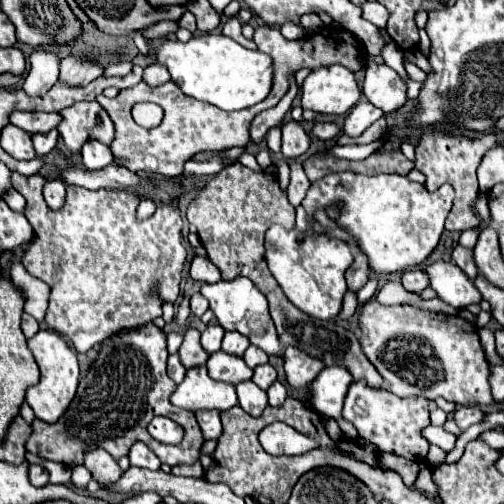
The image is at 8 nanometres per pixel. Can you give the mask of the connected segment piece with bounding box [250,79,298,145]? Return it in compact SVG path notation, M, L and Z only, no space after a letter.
M292 79L292 81L290 81L290 91L280 99L280 103L278 103L276 107L268 109L268 111L258 113L258 115L254 117L254 121L252 121L252 125L250 125L250 141L252 141L252 143L258 145L258 143L264 139L264 135L268 133L268 129L272 129L272 127L276 127L276 125L282 123L286 111L292 107L292 99L296 97L296 91L298 91L298 89L296 89L296 81Z

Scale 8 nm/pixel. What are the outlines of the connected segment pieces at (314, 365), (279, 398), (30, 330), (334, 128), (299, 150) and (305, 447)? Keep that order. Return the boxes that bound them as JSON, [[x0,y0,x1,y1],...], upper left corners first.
[[284,347,324,389],[266,381,286,407],[22,313,40,339],[312,123,340,141],[282,121,310,159],[260,423,318,455]]

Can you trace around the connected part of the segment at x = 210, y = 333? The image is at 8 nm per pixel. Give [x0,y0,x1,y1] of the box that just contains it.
[202,323,224,353]

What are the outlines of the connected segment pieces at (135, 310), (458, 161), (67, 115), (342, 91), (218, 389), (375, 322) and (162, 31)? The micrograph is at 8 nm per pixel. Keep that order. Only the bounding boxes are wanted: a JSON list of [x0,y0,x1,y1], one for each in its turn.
[[12,173,186,353],[416,131,496,231],[58,101,114,153],[302,65,360,115],[170,365,238,411],[358,297,494,407],[142,21,178,41]]

